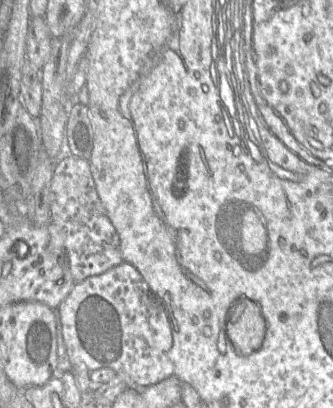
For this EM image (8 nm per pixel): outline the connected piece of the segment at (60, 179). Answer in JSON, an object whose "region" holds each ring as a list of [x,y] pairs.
{"region":[[[70,156],[54,163],[49,204],[49,250],[67,252],[75,282],[102,274],[123,262],[120,238],[98,197],[89,160]]]}

